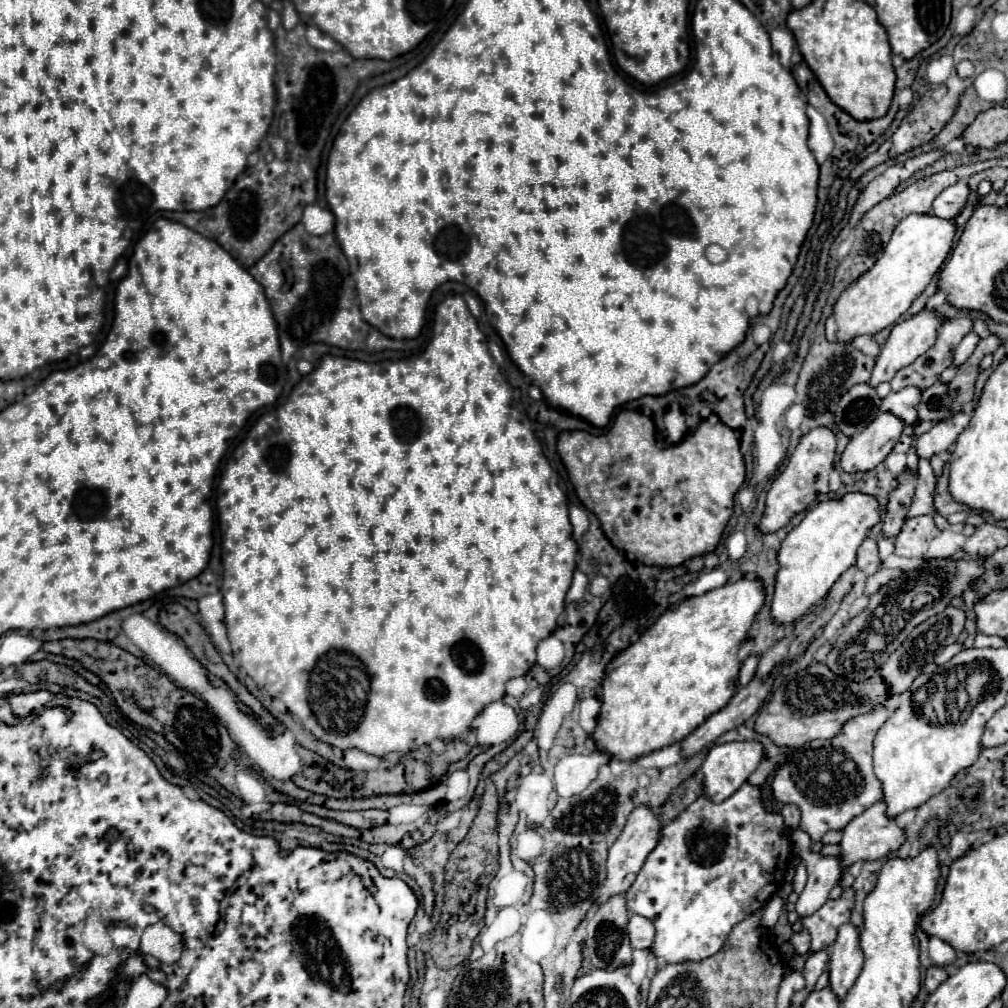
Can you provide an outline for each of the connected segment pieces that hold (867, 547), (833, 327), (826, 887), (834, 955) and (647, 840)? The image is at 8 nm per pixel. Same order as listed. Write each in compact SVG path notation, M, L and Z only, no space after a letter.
M864 539L864 543L858 547L856 553L856 567L864 571L866 575L874 575L880 567L880 557L878 557L878 545L876 539Z
M908 215L902 219L884 249L882 257L850 283L832 307L832 315L826 319L826 339L834 343L846 343L860 335L874 335L908 311L912 301L926 289L930 279L940 271L954 243L954 225L948 219L934 215Z
M800 829L792 831L790 841L792 841L792 851L804 861L808 869L808 883L796 901L796 913L800 917L808 917L814 911L818 911L822 903L828 901L830 889L842 879L844 871L838 867L838 857L816 855L810 849L810 841L802 837Z
M846 923L838 929L838 937L830 951L830 989L842 1001L848 989L854 985L858 971L862 971L864 955L858 947L858 929L852 923Z
M638 807L630 813L620 837L614 841L614 845L608 851L608 859L606 859L606 881L600 889L598 899L594 901L594 905L602 905L606 899L610 899L612 895L618 893L626 893L630 889L630 885L634 883L638 871L642 869L642 863L646 861L646 855L654 849L654 843L658 843L658 835L660 835L660 813L646 809L646 807Z

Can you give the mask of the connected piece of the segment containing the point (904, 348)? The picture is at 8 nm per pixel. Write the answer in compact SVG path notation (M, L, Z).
M930 311L930 313L918 313L918 315L912 315L910 319L898 323L892 327L886 343L882 345L880 349L880 355L876 357L876 365L874 365L874 371L872 371L872 377L868 381L870 387L876 387L878 383L882 381L890 381L902 367L910 365L912 361L916 361L920 355L924 355L932 345L934 345L934 339L936 339L936 331L940 327L940 319Z

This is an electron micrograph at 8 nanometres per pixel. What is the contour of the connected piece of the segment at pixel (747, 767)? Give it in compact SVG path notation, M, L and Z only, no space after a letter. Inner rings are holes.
M734 741L734 743L714 745L708 751L708 755L706 755L706 759L700 767L704 795L714 803L720 803L724 799L728 799L756 771L762 757L764 757L764 751L762 751L762 743L758 743L758 741Z

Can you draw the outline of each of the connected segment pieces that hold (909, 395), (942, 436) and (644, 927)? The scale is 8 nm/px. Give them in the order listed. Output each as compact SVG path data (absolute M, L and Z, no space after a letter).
M906 387L906 389L898 391L898 393L890 393L882 401L880 409L886 411L886 413L896 415L898 419L904 421L904 425L914 425L916 419L918 419L916 409L914 409L916 403L918 403L918 395L920 395L920 391L916 387Z
M958 413L958 415L952 415L950 419L934 425L928 433L920 435L916 439L916 451L918 451L918 457L924 457L924 459L930 459L934 453L944 453L952 447L954 439L962 433L962 429L968 425L970 421L970 415L968 413Z
M630 915L626 931L634 949L650 949L650 943L654 939L654 927L650 927L648 919L642 919L642 915Z

